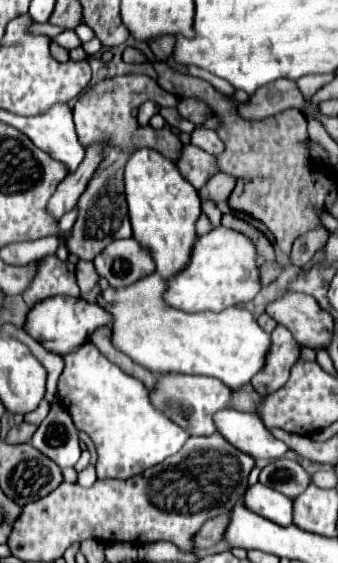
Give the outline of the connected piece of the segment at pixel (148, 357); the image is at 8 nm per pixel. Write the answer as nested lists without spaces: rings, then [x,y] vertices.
[[[151,272],[133,286],[109,286],[97,296],[97,304],[113,316],[111,330],[117,350],[123,350],[123,354],[147,366],[153,374],[179,372],[213,376],[231,388],[243,386],[263,368],[271,338],[245,308],[231,306],[223,312],[187,314],[167,306],[163,290],[165,278]]]

